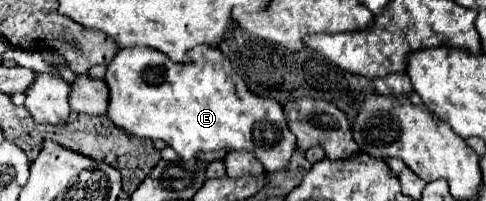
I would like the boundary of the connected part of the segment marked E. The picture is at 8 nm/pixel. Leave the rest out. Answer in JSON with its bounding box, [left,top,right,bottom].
[104,44,296,174]

